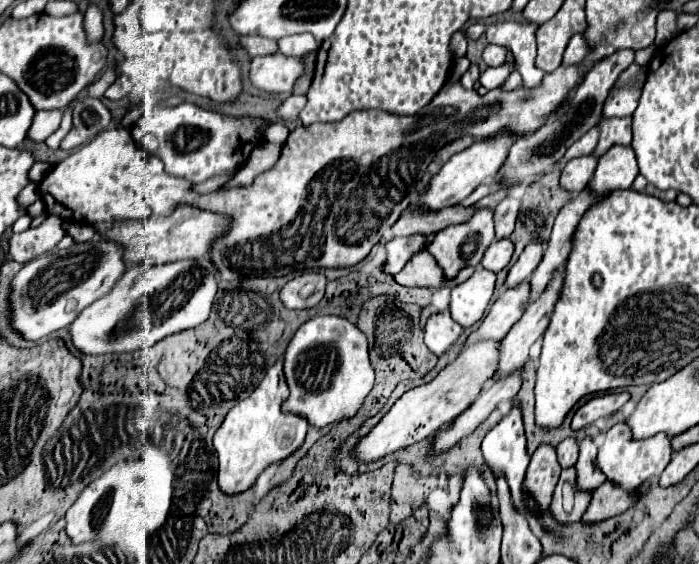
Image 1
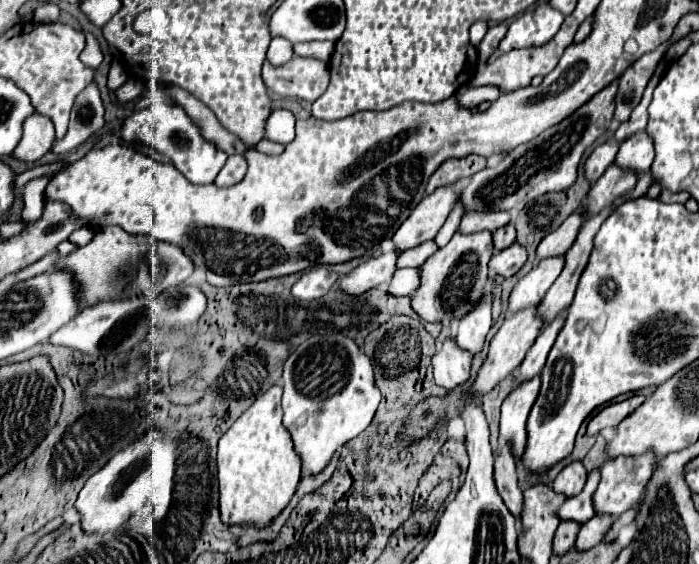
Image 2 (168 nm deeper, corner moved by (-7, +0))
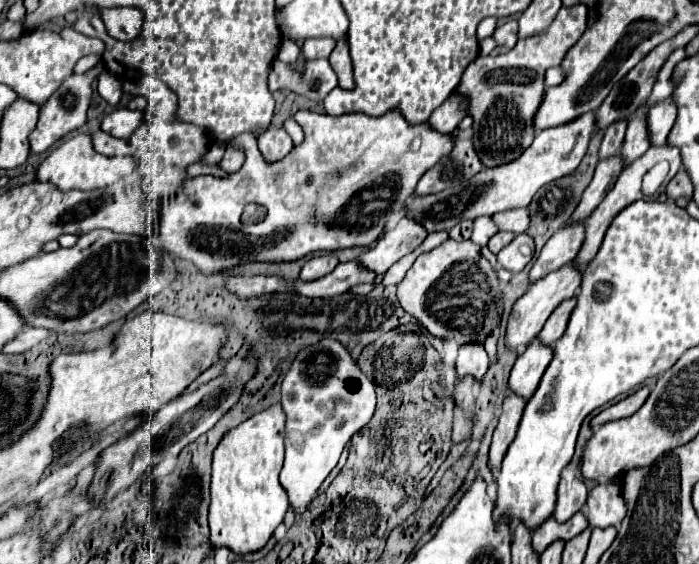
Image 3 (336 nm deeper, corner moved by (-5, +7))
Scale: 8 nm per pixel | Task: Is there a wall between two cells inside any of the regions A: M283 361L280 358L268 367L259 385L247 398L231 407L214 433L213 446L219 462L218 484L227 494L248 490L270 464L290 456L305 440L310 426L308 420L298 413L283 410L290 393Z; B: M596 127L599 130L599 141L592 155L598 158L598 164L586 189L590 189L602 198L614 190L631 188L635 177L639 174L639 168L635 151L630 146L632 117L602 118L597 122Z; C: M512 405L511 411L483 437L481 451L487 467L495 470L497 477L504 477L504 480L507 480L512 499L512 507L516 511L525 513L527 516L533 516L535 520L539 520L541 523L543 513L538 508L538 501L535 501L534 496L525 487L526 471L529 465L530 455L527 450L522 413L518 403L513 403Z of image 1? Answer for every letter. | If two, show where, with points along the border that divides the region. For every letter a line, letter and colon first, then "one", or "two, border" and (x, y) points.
A: one
B: two, border (629, 146), (613, 145), (598, 159)
C: one

